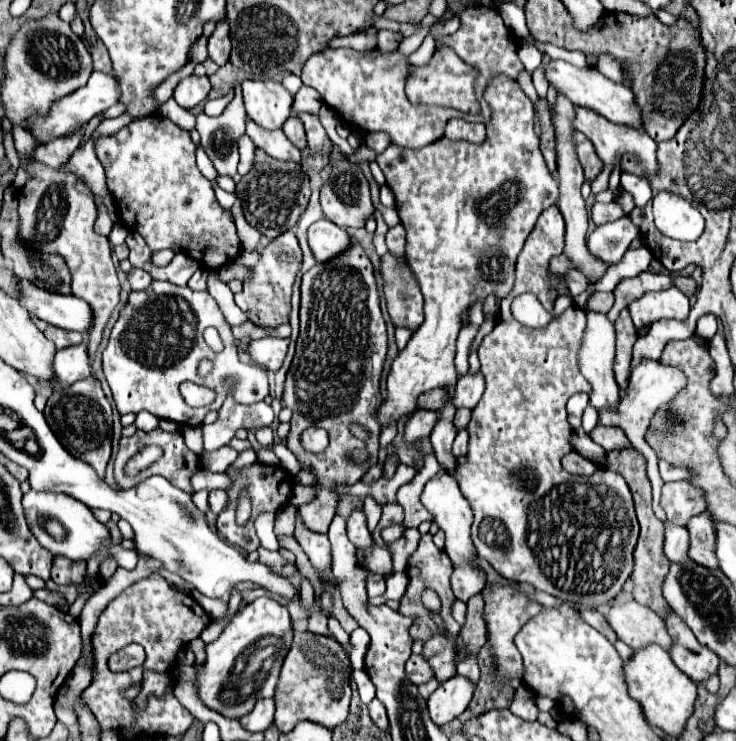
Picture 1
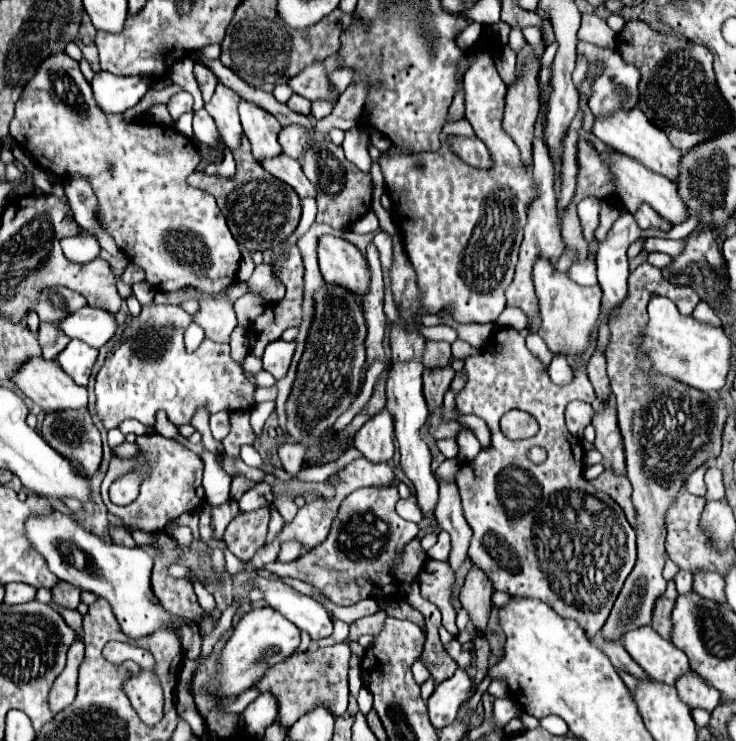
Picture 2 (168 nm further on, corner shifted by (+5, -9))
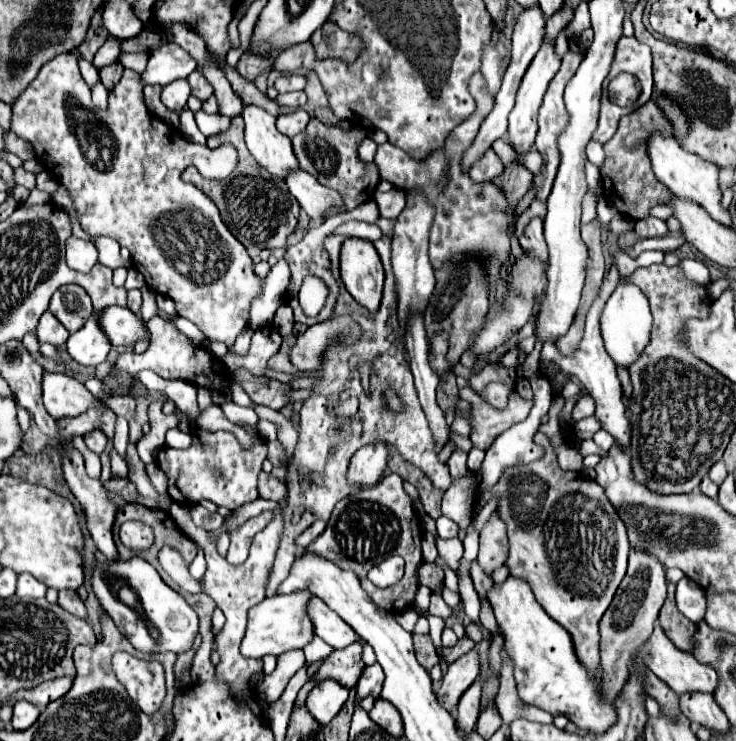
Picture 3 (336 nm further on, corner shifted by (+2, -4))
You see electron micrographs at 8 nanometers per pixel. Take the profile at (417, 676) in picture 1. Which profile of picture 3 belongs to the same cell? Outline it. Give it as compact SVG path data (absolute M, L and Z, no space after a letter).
M413 634L413 642L415 642L415 656L425 670L431 670L435 664L439 664L439 656L435 652L429 634Z

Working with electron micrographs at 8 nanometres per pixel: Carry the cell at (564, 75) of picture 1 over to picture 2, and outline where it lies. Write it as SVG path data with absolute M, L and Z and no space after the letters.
M634 107L632 111L616 111L610 117L598 117L594 123L594 135L604 141L606 145L612 145L616 151L624 153L626 157L632 157L636 161L640 161L646 169L652 169L654 173L660 173L662 177L668 177L670 181L678 183L680 177L680 161L682 161L682 151L676 149L666 133L662 129L656 129L656 125L652 125L648 121L648 117Z

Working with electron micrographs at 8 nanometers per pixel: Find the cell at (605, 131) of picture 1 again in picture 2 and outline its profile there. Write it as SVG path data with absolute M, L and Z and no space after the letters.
M580 131L580 135L584 139L588 139L604 157L610 159L610 163L612 163L612 175L616 179L616 193L620 195L622 203L626 205L626 209L630 213L636 213L642 203L648 203L656 213L660 213L666 221L670 221L670 225L680 225L680 223L684 223L690 217L688 209L684 207L682 197L678 197L678 187L672 181L668 181L666 177L660 177L658 173L654 173L650 169L644 169L644 165L640 165L638 161L634 161L634 159L630 159L630 157L626 157L622 153L608 155L606 153L606 145L598 137L594 137L594 135L586 133L586 131Z

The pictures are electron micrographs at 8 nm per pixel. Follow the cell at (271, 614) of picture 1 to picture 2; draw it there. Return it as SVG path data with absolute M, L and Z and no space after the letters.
M272 607L252 609L238 621L238 625L234 627L234 635L222 651L218 679L212 691L220 697L238 697L242 691L254 687L268 668L283 661L284 657L292 655L298 645L300 629L292 625L292 621L288 621L282 613L278 613Z

